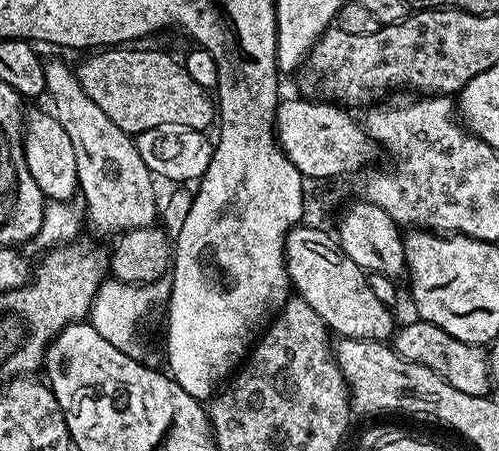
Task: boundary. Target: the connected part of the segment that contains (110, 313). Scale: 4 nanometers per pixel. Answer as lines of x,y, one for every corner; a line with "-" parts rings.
169,272
154,283
122,282
113,278
101,283
90,311
90,324
104,340
113,344
114,348
126,352
132,358
141,359
144,354
144,344
138,334
142,321
153,310
154,306
167,301
173,290
173,276

